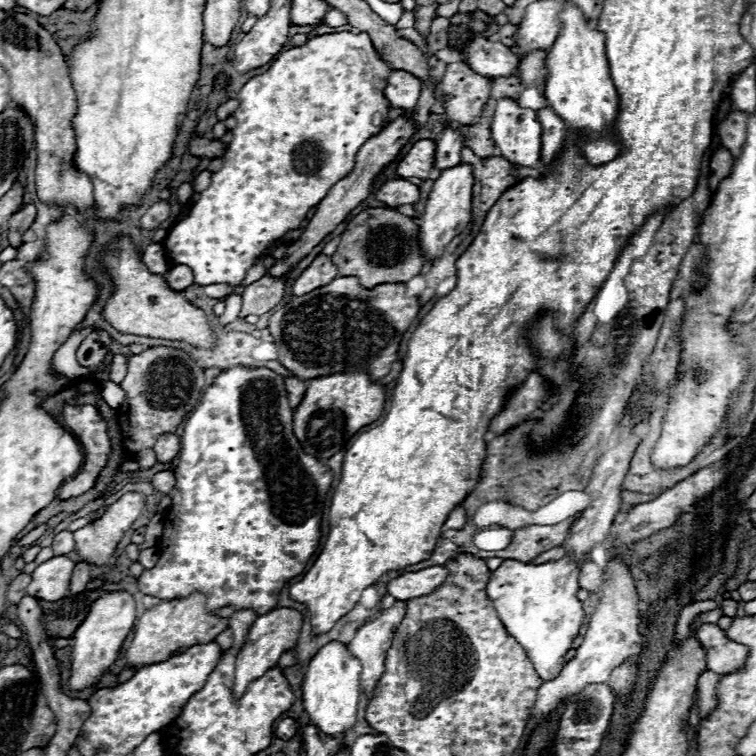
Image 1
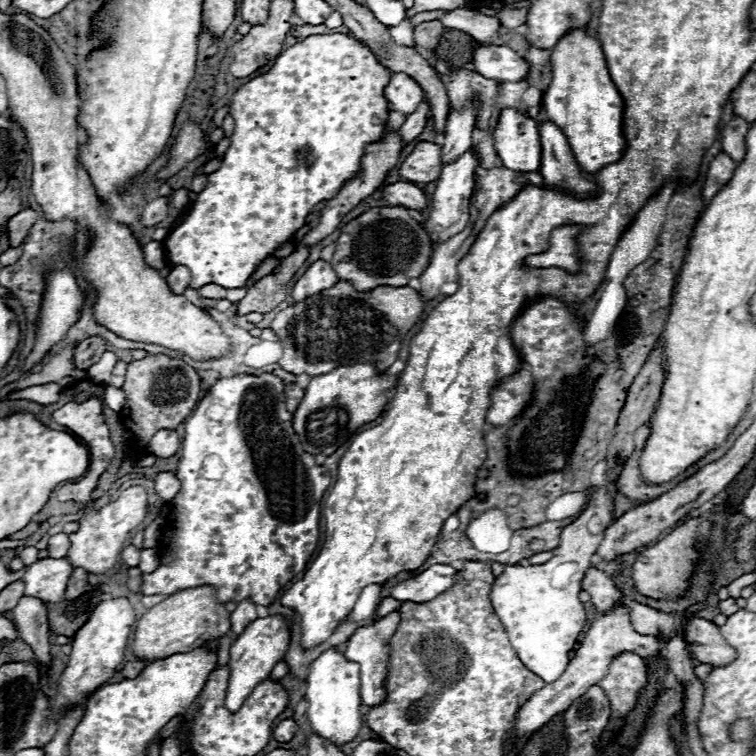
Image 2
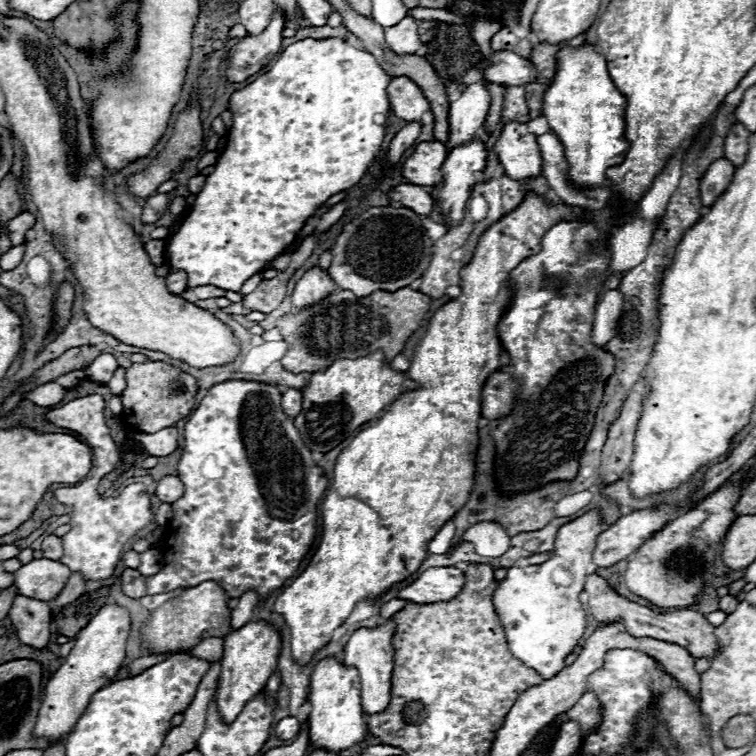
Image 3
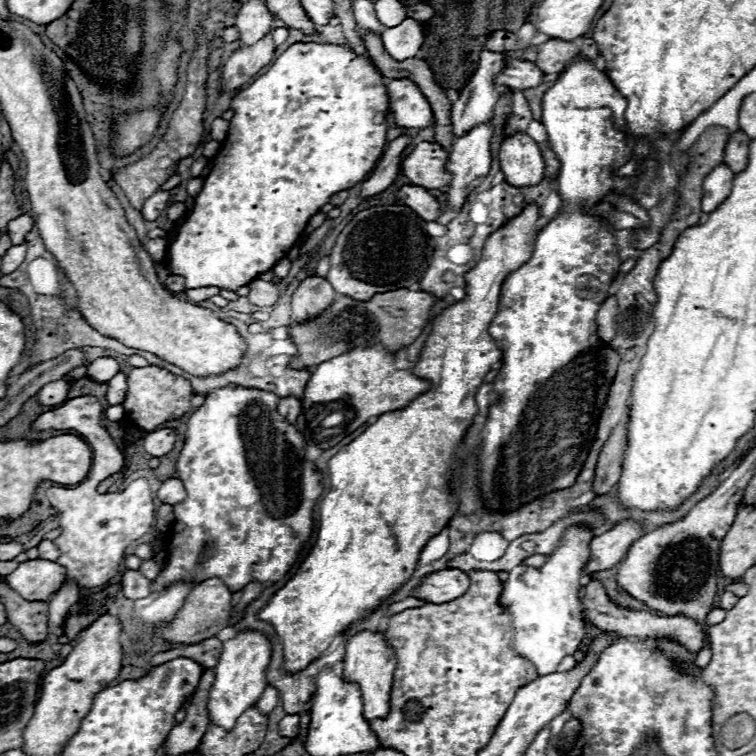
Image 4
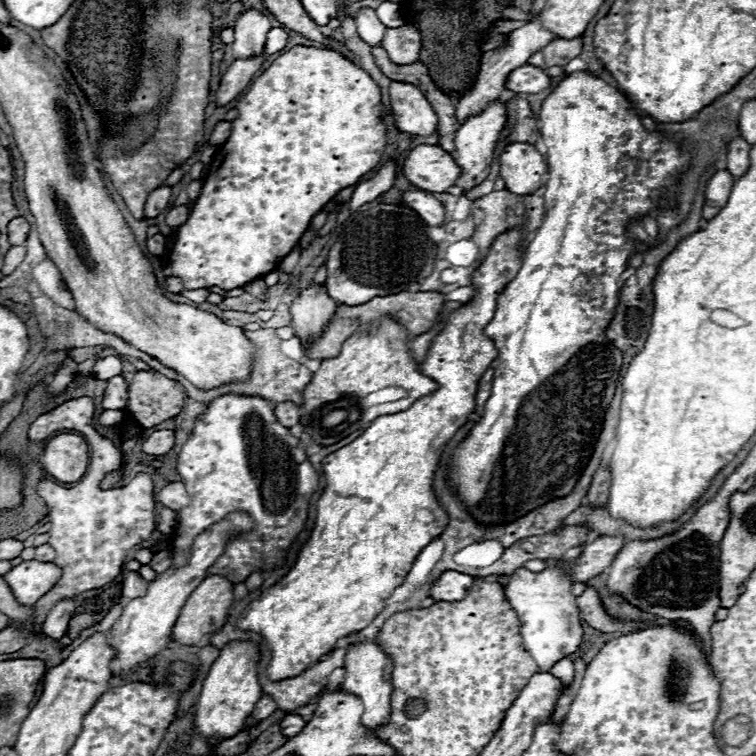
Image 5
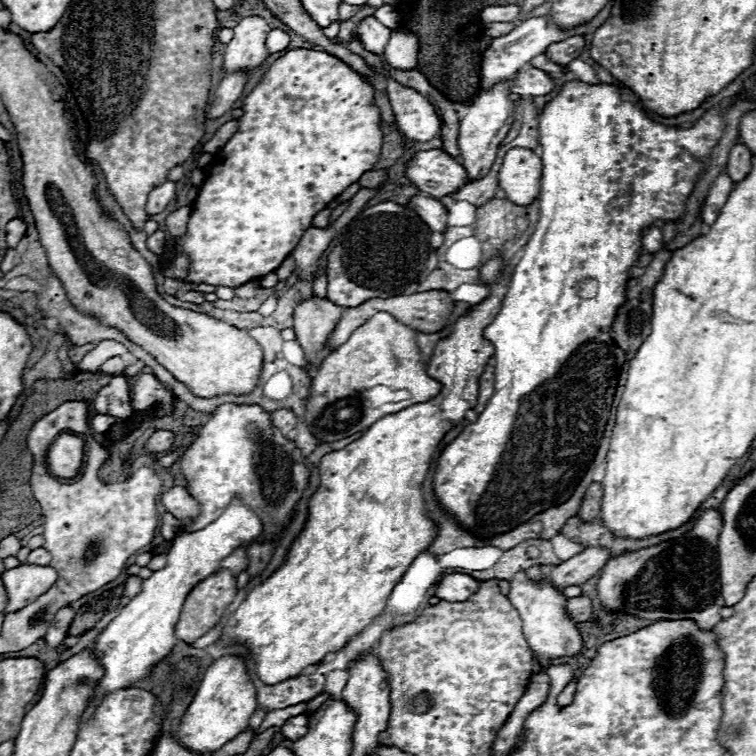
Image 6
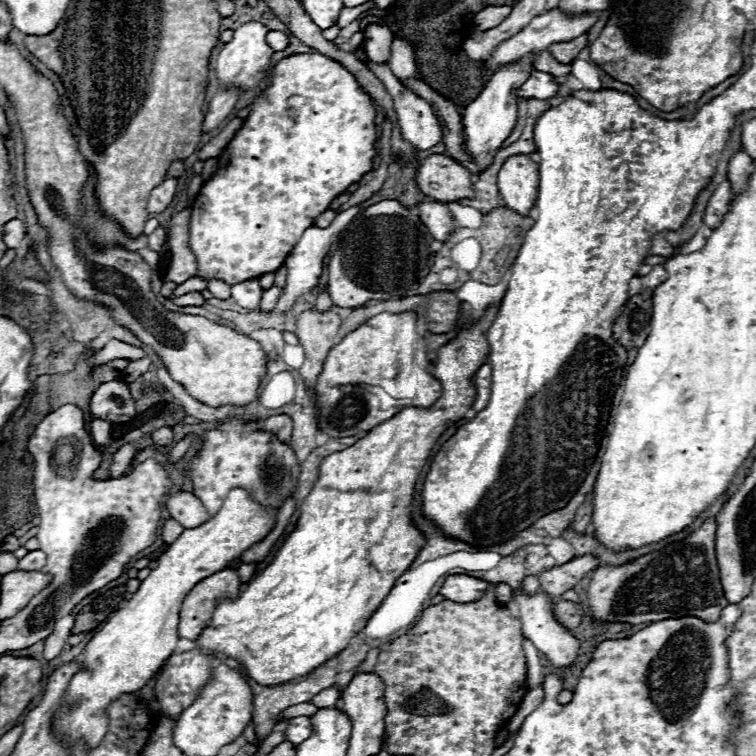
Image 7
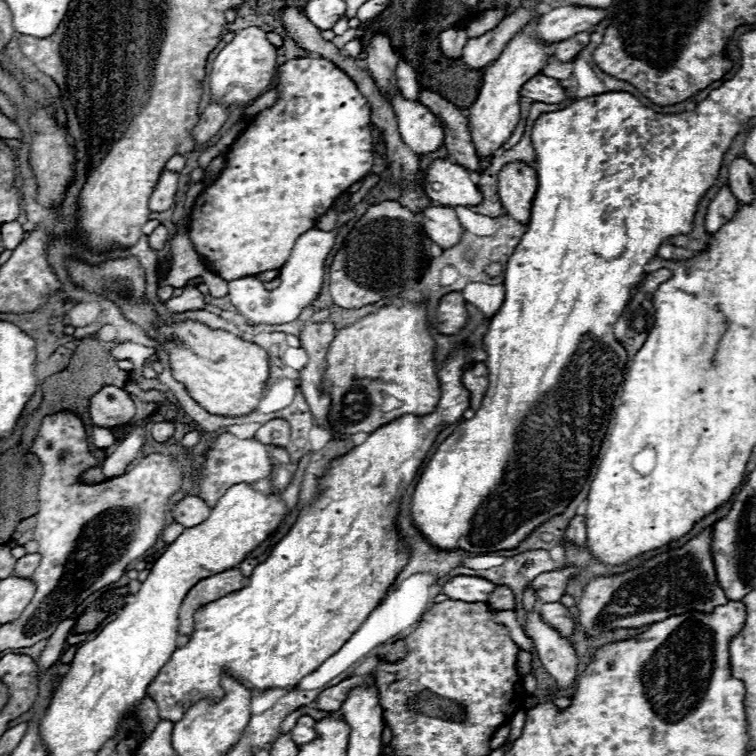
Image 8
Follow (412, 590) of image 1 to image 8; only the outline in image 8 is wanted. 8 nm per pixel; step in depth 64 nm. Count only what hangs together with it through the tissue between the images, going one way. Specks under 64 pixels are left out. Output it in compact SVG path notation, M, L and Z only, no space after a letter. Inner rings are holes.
M454 576L444 584L442 594L446 594L450 600L488 602L494 588L496 584L478 576Z

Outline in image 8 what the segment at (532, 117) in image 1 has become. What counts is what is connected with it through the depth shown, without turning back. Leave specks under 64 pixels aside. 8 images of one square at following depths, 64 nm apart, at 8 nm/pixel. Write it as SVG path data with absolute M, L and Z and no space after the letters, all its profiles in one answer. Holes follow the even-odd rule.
M510 162L498 174L500 202L504 210L522 224L530 220L536 188L538 188L538 176L530 164Z

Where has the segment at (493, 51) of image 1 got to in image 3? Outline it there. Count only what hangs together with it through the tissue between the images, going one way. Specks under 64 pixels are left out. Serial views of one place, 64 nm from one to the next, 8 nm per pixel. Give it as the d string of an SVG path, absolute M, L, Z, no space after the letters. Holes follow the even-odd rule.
M498 50L498 62L490 62L484 70L484 78L494 84L522 86L536 80L536 68L530 60L510 52Z

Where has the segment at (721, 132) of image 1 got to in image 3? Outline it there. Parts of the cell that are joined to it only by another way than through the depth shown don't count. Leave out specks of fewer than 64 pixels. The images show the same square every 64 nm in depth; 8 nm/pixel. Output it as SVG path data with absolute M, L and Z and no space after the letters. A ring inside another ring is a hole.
M732 124L726 140L724 140L724 158L728 158L736 168L744 164L746 160L746 152L748 152L748 136L750 132L740 124Z

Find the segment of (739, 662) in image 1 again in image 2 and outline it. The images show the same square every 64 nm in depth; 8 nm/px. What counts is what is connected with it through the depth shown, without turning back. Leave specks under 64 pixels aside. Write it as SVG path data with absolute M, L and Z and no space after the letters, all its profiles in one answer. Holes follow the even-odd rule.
M694 618L688 624L688 648L694 652L694 656L704 662L710 664L712 668L720 668L720 666L728 666L734 658L736 658L736 650L722 638L720 628L704 618Z

